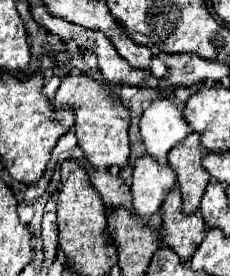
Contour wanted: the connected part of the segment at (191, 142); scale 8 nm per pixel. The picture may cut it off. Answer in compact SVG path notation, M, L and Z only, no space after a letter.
M190 133L168 155L168 165L176 173L178 189L182 193L182 205L184 205L182 211L188 215L198 209L204 189L210 181L200 161L202 161L202 149L198 141L198 133Z

